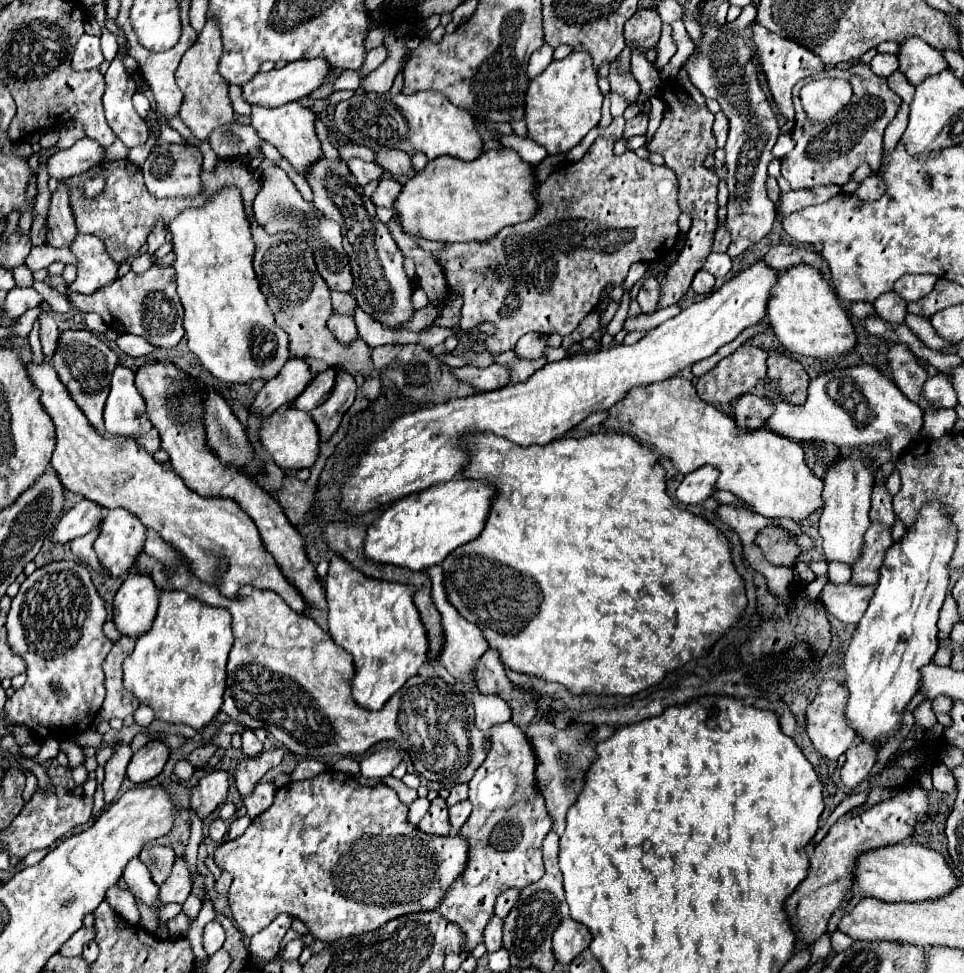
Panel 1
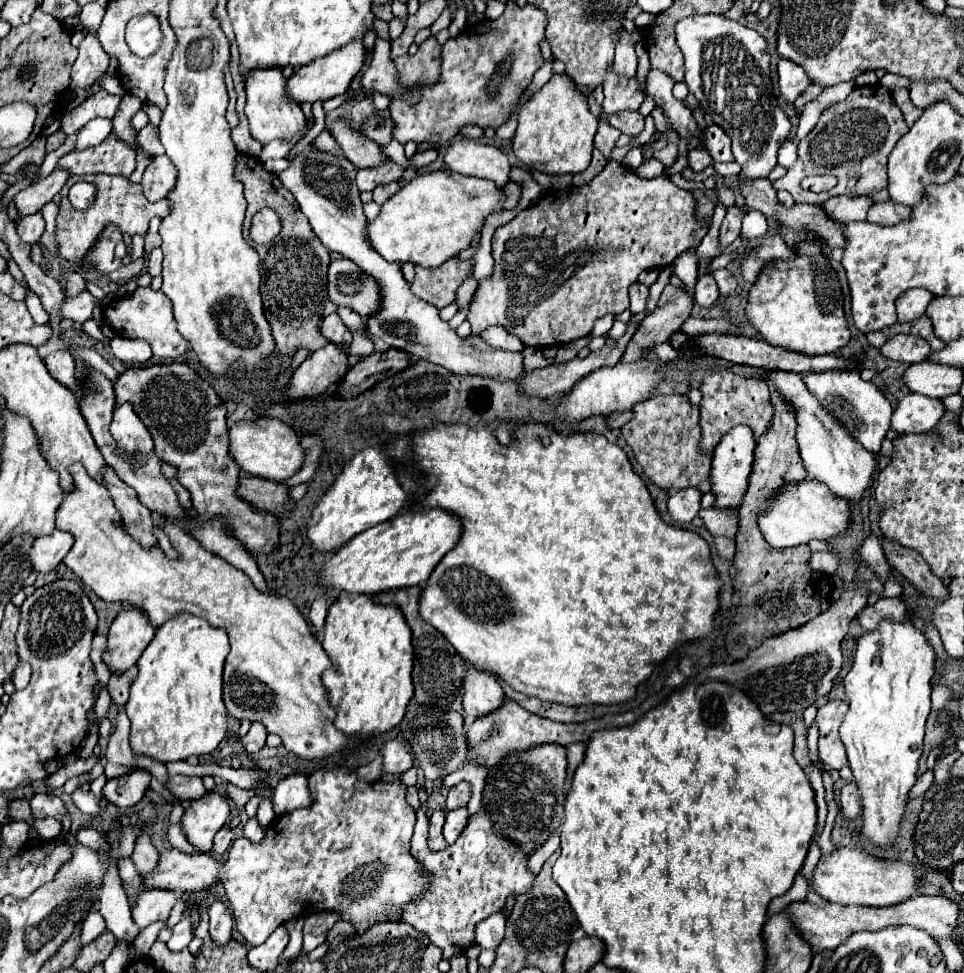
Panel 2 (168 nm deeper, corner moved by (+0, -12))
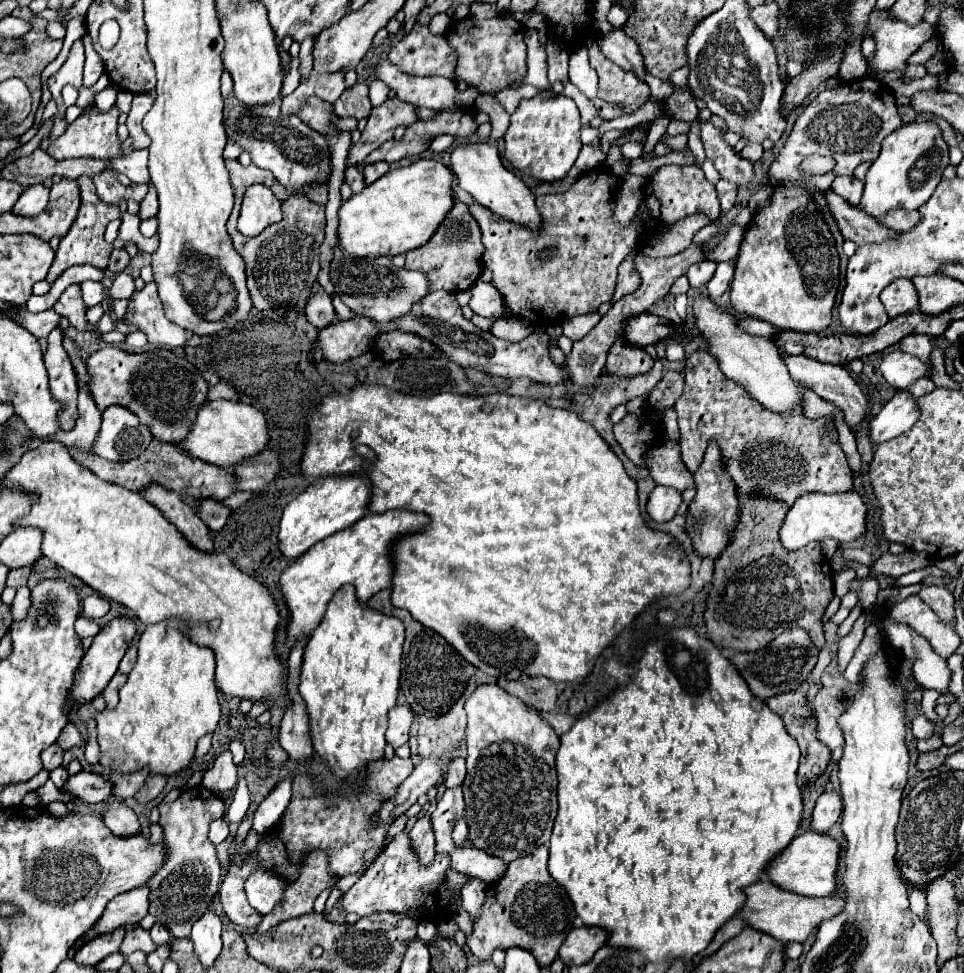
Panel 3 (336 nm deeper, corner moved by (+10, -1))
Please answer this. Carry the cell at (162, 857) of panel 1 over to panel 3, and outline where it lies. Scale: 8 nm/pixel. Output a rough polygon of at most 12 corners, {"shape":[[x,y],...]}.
{"shape":[[122,801],[104,811],[104,825],[118,837],[140,833],[136,813]]}

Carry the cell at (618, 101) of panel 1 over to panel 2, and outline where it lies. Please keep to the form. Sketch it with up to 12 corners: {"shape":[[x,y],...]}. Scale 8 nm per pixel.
{"shape":[[612,68],[602,88],[606,114],[638,110],[644,94],[636,78]]}

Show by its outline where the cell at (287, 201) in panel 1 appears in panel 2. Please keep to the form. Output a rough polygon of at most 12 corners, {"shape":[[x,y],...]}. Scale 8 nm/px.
{"shape":[[354,262],[328,268],[328,294],[362,318],[378,308],[378,286]]}

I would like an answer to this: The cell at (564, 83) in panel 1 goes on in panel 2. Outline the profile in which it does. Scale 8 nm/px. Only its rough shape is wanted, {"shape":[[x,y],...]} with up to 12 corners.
{"shape":[[554,74],[520,110],[524,166],[578,174],[598,118],[574,80]]}

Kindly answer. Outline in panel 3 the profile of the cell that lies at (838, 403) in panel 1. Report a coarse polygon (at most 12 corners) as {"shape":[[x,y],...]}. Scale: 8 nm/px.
{"shape":[[780,353],[794,381],[846,413],[854,429],[868,413],[842,365]]}

